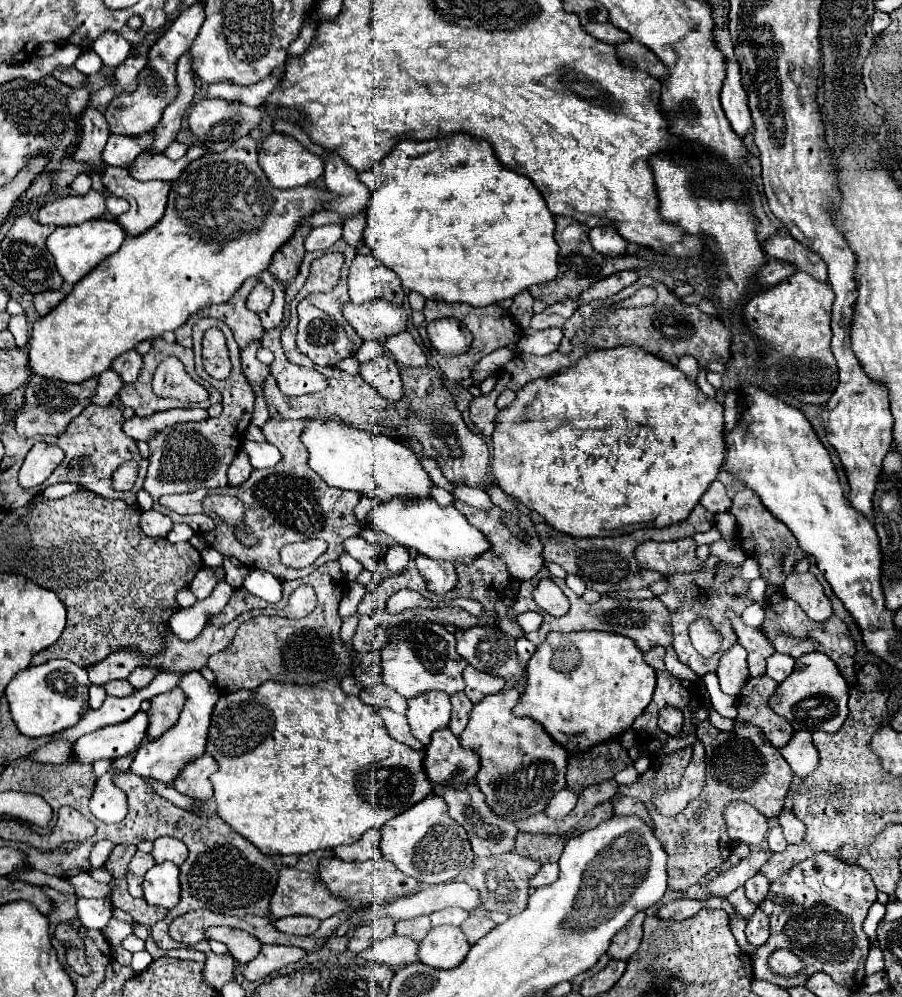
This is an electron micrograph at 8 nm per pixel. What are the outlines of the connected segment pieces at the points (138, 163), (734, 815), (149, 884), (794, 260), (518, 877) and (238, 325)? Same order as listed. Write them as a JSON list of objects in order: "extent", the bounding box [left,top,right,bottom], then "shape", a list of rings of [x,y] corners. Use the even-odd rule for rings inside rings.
[{"extent":[129,146,205,182],"shape":[[[191,146],[187,150],[187,154],[181,160],[171,160],[165,154],[159,156],[137,156],[135,162],[129,166],[129,174],[135,180],[163,180],[163,182],[173,182],[181,176],[181,172],[185,170],[185,166],[197,158],[201,158],[205,154],[205,150],[201,146]]]},{"extent":[723,802,769,846],"shape":[[[731,802],[731,806],[725,808],[723,816],[727,824],[727,834],[733,842],[759,846],[765,840],[765,834],[769,830],[767,818],[747,802]]]},{"extent":[143,862,179,910],"shape":[[[171,862],[155,864],[147,870],[143,880],[143,898],[151,906],[163,906],[171,910],[179,902],[179,886],[177,886],[177,866]]]},{"extent":[763,230,827,282],"shape":[[[779,230],[771,238],[767,238],[763,248],[769,256],[783,260],[783,262],[791,262],[799,270],[805,270],[811,276],[815,276],[817,280],[827,282],[827,266],[825,266],[823,258],[819,254],[811,252],[809,248],[801,246],[787,230]]]},{"extent":[465,852,541,916],"shape":[[[517,852],[509,854],[497,854],[497,856],[485,856],[485,858],[475,858],[471,872],[465,876],[465,882],[471,884],[475,890],[481,894],[481,906],[471,910],[471,914],[485,916],[487,912],[505,912],[509,916],[519,914],[527,906],[527,890],[529,890],[529,880],[537,874],[541,868],[541,862],[525,858]]]},{"extent":[175,278,263,350],"shape":[[[249,278],[243,282],[241,290],[237,290],[237,294],[225,302],[225,304],[217,304],[217,306],[209,306],[209,308],[203,308],[195,314],[189,316],[189,320],[179,326],[175,330],[175,336],[177,340],[191,340],[191,328],[193,324],[203,318],[203,316],[213,316],[213,318],[219,318],[223,320],[231,330],[233,330],[233,336],[239,344],[239,348],[243,350],[251,340],[255,338],[261,338],[263,336],[263,328],[261,328],[261,320],[257,314],[253,314],[245,302],[247,302],[247,296],[249,292],[253,290],[253,286],[259,282],[259,278]]]}]

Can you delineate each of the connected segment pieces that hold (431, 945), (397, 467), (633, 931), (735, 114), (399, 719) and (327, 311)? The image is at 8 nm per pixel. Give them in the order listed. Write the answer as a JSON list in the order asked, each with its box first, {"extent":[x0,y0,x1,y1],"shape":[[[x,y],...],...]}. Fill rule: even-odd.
[{"extent":[419,926,469,970],"shape":[[[435,926],[419,944],[419,960],[427,966],[449,970],[465,960],[469,948],[459,926]]]},{"extent":[301,418,433,502],"shape":[[[309,418],[309,426],[301,432],[301,442],[309,452],[311,470],[315,470],[329,486],[355,490],[377,502],[387,502],[395,496],[425,498],[433,486],[415,452],[403,442],[383,434],[373,434],[369,430],[365,432],[339,418]]]},{"extent":[607,912,645,960],"shape":[[[645,912],[635,914],[635,918],[613,938],[607,954],[617,960],[629,960],[629,956],[639,948],[643,936],[643,920]]]},{"extent":[721,62,753,138],"shape":[[[727,62],[727,76],[723,80],[723,90],[721,90],[721,106],[735,134],[743,138],[753,128],[753,118],[747,106],[747,92],[741,84],[737,62],[735,64]]]},{"extent":[379,708,423,750],"shape":[[[381,708],[381,710],[379,710],[379,716],[383,718],[389,734],[391,734],[397,742],[403,742],[403,744],[407,744],[407,746],[411,746],[411,748],[419,748],[419,750],[423,748],[421,742],[417,742],[417,738],[413,738],[413,734],[411,734],[411,730],[409,730],[409,724],[407,724],[407,718],[405,718],[403,714],[395,714],[395,712],[389,710],[389,708]]]},{"extent":[297,238,363,366],"shape":[[[343,238],[337,240],[329,248],[329,252],[343,252],[345,254],[345,264],[343,264],[343,270],[341,270],[339,284],[333,290],[329,290],[329,292],[309,294],[305,300],[299,302],[297,348],[319,366],[333,366],[335,362],[341,362],[341,360],[345,360],[349,356],[355,356],[355,352],[363,344],[363,340],[357,338],[357,332],[349,326],[349,322],[345,322],[345,316],[341,314],[341,306],[345,304],[345,300],[349,300],[349,294],[347,294],[347,272],[349,272],[349,266],[351,266],[353,258],[357,256],[357,252]]]}]

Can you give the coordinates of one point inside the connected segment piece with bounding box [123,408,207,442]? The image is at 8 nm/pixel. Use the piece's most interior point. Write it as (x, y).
(143, 429)

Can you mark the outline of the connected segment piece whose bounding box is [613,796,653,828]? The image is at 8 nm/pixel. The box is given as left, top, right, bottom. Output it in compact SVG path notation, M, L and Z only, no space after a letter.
M613 798L613 812L617 816L637 816L641 820L645 820L651 828L653 828L653 822L651 822L651 816L647 814L647 808L635 800L635 798Z

